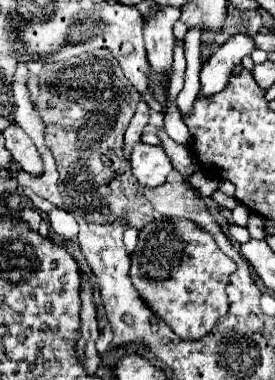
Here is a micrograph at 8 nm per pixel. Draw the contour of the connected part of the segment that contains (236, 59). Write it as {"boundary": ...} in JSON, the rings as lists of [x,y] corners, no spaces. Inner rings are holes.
{"boundary":[[[235,33],[231,35],[213,55],[211,59],[205,63],[205,67],[201,69],[201,97],[209,97],[213,93],[219,93],[221,89],[225,89],[229,73],[233,71],[233,67],[237,63],[241,63],[241,59],[245,55],[251,55],[257,49],[255,39],[249,33]]]}

